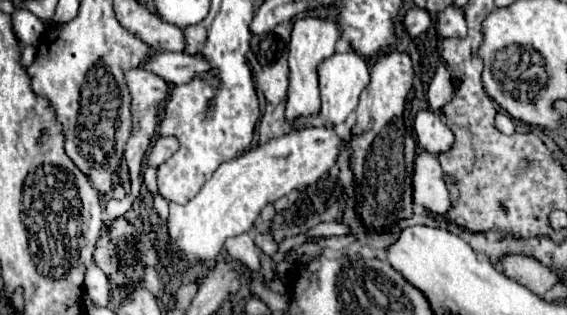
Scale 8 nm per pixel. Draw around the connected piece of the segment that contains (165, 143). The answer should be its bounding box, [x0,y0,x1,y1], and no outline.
[148,137,180,167]

